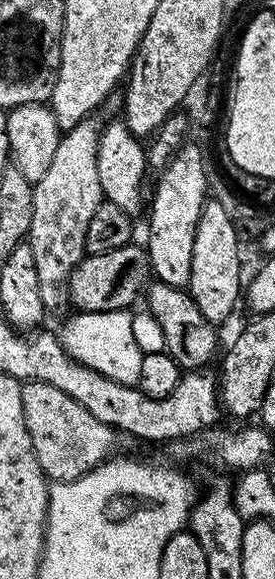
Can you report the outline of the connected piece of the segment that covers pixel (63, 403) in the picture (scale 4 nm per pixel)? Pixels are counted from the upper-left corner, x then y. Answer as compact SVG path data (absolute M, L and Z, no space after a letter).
M42 380L23 382L22 400L24 425L28 425L32 449L36 449L36 461L40 461L40 469L47 480L67 483L79 479L115 454L115 429L98 421L88 409L63 390L56 389L55 385L46 384Z

